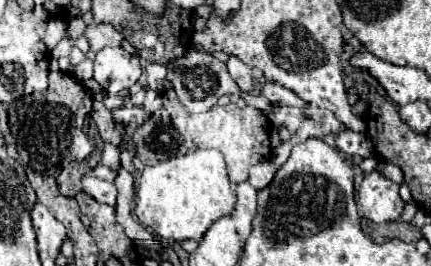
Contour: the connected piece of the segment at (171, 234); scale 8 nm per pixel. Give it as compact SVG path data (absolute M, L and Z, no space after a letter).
M192 148L186 150L166 162L160 162L156 166L146 166L140 176L140 186L136 192L136 216L142 226L152 230L158 238L170 240L170 242L182 242L182 240L200 240L206 230L222 216L232 214L236 206L236 194L230 186L230 180L226 176L226 164L224 156L218 150L206 150L207 148Z

